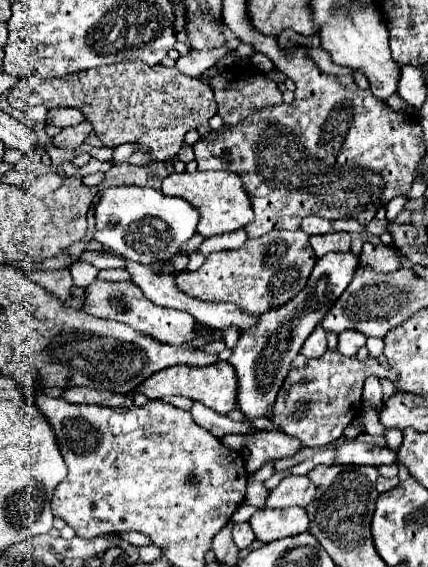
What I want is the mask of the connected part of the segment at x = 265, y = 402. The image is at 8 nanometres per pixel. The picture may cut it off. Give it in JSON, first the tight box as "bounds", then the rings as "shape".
{"bounds":[229,252,359,422],"shape":[[[327,252],[317,260],[307,286],[289,304],[261,314],[259,324],[251,332],[239,336],[229,364],[237,372],[237,406],[245,414],[245,420],[253,422],[255,418],[273,416],[277,392],[289,374],[293,358],[299,354],[303,342],[317,328],[325,312],[329,312],[335,300],[345,292],[349,280],[353,280],[357,264],[359,260],[351,252]]]}

